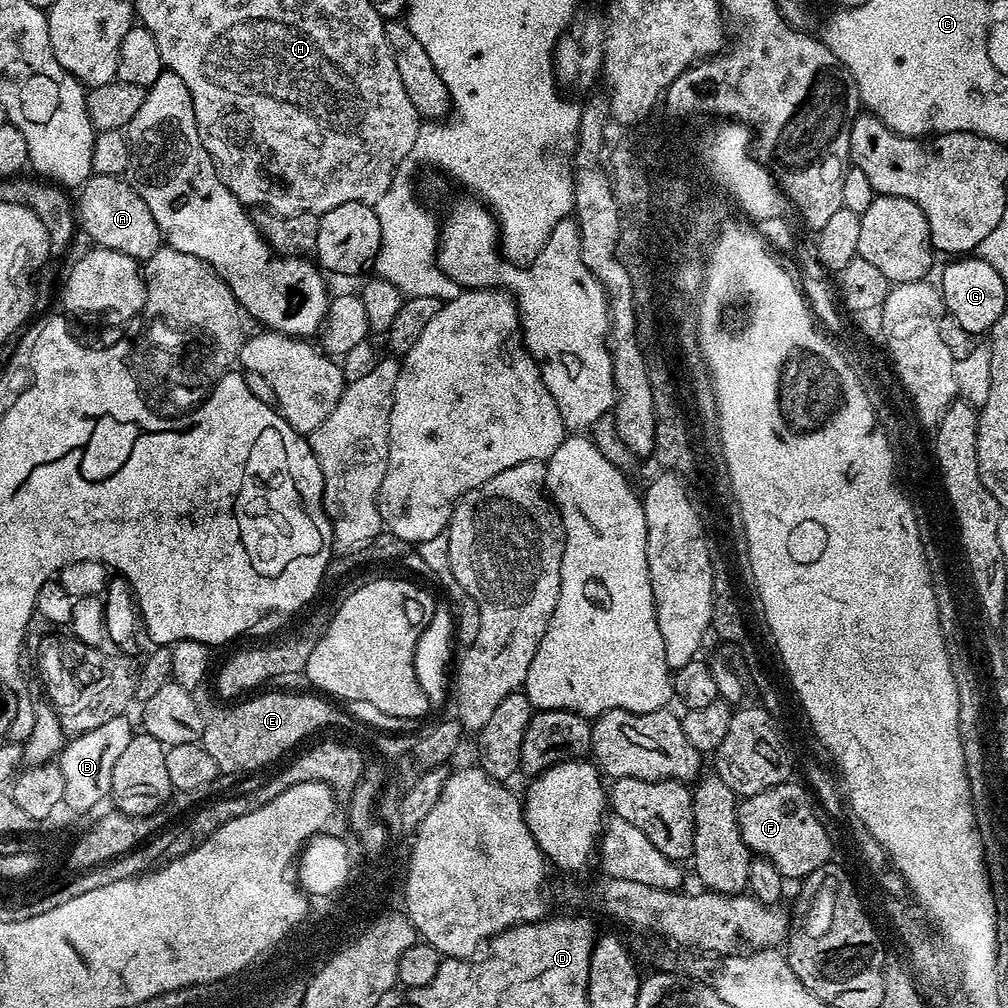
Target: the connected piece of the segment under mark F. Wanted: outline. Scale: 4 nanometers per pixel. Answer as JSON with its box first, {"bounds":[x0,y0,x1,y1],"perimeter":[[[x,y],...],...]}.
{"bounds":[736,782,828,878],"perimeter":[[[796,782],[770,786],[753,796],[743,797],[736,805],[738,830],[748,851],[774,862],[786,878],[816,867],[828,852],[827,840],[819,824],[812,819],[801,788]]]}

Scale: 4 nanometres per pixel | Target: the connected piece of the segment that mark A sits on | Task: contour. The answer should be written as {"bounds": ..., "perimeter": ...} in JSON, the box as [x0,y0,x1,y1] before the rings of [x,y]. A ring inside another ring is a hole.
{"bounds":[74,174,162,262],"perimeter":[[[93,174],[84,181],[79,192],[80,200],[78,196],[74,204],[78,228],[92,239],[93,245],[118,250],[138,262],[147,262],[160,249],[162,237],[158,222],[154,222],[150,206],[142,202],[127,179]]]}

